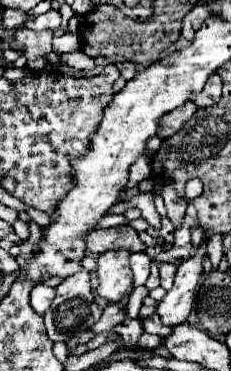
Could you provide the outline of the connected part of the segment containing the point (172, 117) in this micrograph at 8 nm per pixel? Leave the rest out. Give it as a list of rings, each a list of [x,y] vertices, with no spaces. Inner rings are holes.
[[[188,100],[186,104],[182,104],[182,108],[174,110],[174,112],[168,112],[164,118],[162,118],[162,124],[158,128],[158,136],[160,138],[170,138],[172,134],[178,132],[178,128],[182,128],[182,124],[192,118],[196,112],[196,106]]]

